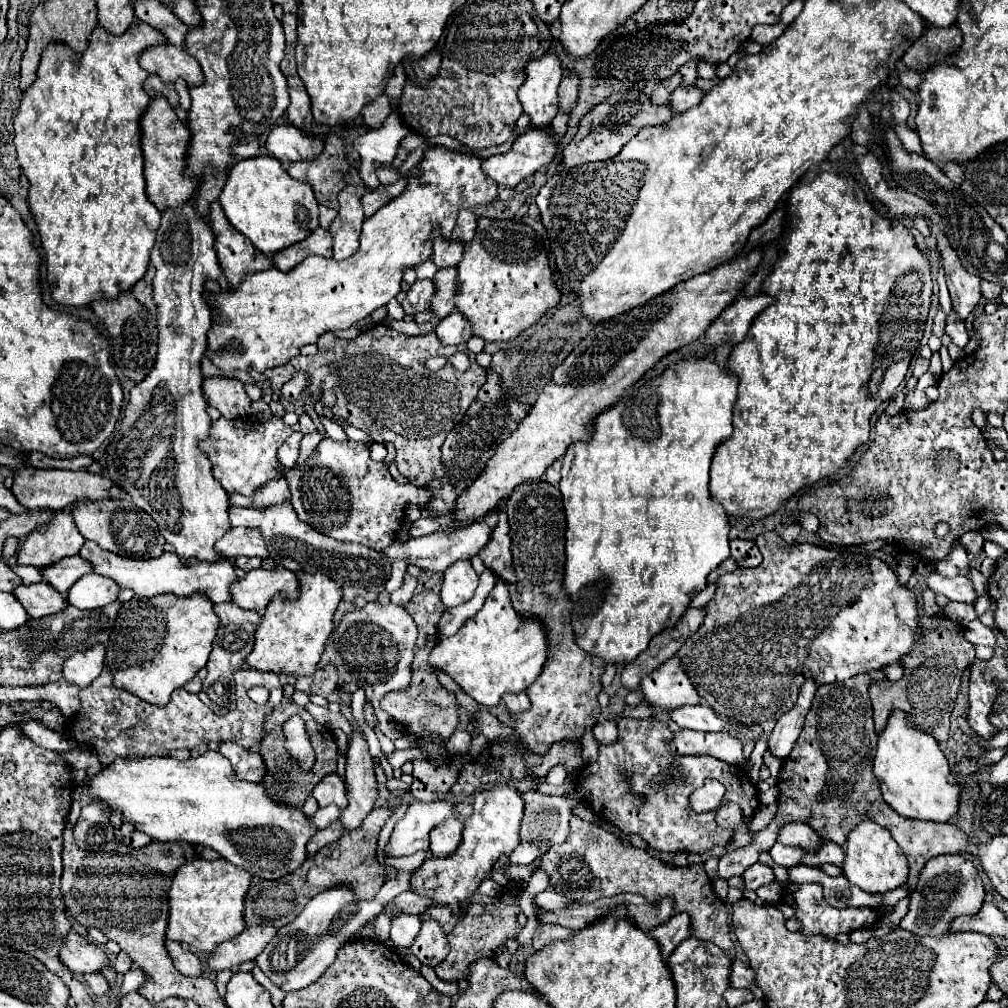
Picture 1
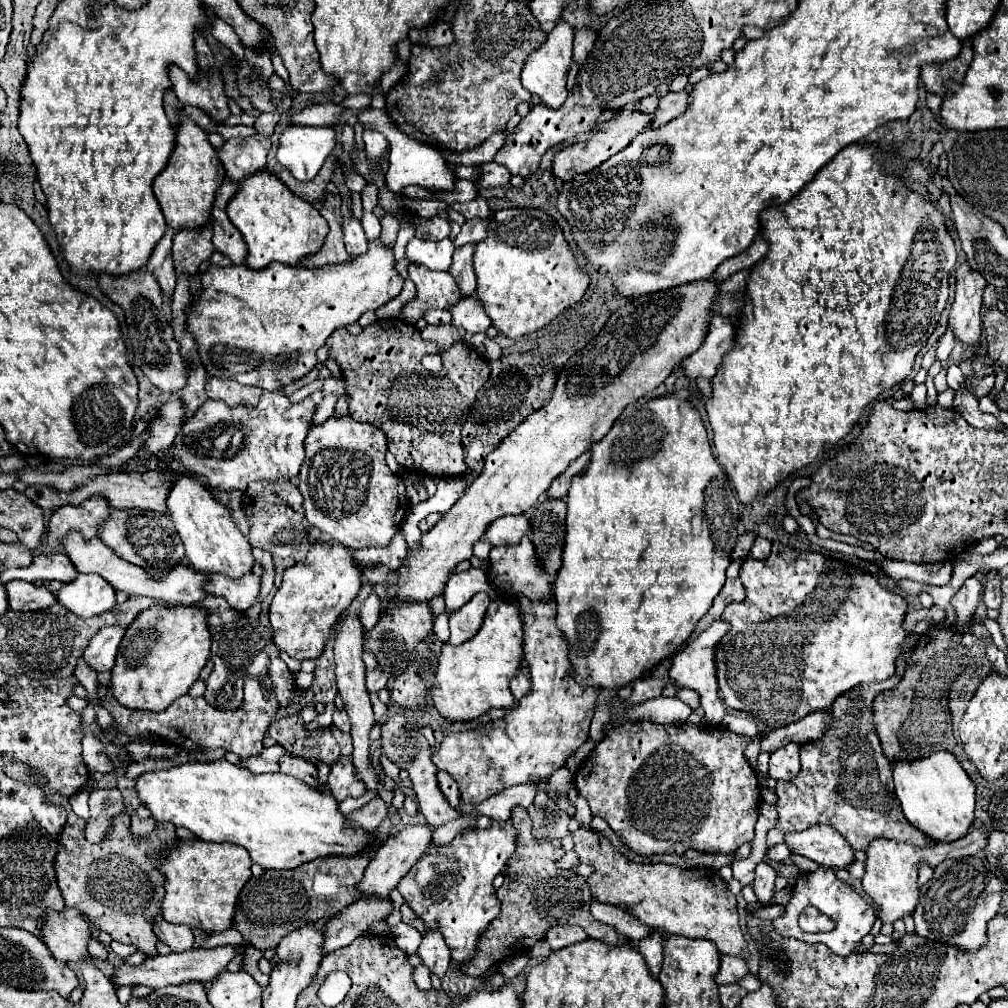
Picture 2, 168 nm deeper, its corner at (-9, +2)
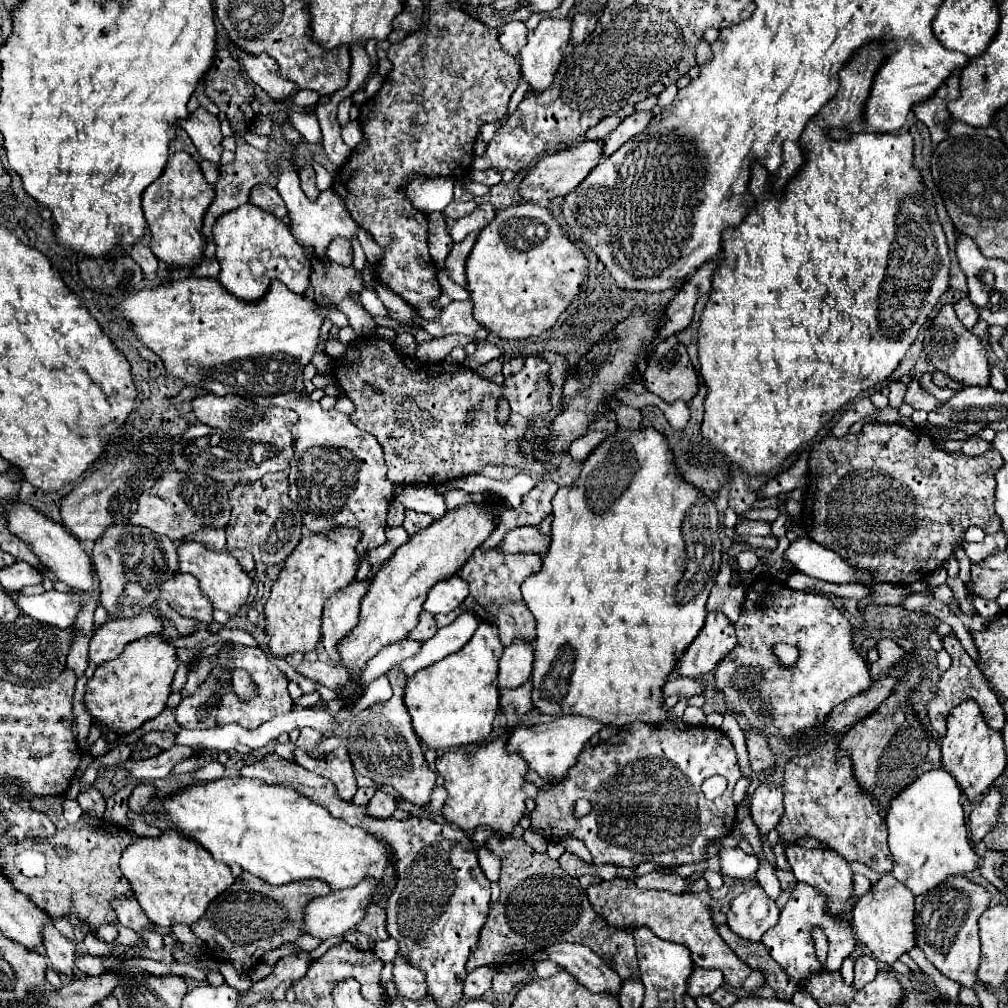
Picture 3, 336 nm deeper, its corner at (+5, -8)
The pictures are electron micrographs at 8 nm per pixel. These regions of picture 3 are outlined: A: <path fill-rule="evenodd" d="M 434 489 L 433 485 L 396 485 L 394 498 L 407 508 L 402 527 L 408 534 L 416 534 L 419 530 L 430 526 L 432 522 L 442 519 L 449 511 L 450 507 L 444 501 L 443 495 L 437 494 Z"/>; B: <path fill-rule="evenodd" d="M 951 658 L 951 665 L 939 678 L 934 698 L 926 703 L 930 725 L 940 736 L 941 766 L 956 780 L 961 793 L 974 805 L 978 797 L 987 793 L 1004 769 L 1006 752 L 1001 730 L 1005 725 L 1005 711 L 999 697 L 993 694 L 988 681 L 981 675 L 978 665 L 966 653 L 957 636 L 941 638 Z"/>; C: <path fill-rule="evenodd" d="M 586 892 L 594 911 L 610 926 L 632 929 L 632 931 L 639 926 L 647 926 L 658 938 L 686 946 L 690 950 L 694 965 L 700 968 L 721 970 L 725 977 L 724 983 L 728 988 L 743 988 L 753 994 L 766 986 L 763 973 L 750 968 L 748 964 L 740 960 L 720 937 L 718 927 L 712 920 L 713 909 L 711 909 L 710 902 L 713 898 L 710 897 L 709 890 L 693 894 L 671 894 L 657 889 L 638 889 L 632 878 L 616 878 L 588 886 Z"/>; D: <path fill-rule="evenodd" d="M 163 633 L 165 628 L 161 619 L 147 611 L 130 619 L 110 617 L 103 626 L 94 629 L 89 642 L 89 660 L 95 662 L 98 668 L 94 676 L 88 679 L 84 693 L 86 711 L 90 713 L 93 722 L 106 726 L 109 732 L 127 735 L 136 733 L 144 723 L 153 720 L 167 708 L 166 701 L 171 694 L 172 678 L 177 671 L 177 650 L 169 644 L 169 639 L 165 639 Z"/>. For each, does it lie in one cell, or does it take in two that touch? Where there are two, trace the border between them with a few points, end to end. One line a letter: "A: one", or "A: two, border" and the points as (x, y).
A: two, border (407, 509), (425, 512), (434, 521)
B: two, border (1000, 732), (986, 723), (978, 706), (968, 698), (947, 714), (943, 739)
C: one
D: two, border (162, 635), (148, 635), (134, 639), (114, 658), (98, 665)

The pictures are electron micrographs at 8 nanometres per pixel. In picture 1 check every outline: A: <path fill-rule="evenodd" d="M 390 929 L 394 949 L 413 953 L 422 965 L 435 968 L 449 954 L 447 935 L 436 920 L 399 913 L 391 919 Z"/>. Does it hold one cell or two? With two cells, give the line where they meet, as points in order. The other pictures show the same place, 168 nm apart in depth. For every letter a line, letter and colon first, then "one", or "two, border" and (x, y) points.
A: two, border (421, 919), (419, 929), (410, 944), (409, 950)

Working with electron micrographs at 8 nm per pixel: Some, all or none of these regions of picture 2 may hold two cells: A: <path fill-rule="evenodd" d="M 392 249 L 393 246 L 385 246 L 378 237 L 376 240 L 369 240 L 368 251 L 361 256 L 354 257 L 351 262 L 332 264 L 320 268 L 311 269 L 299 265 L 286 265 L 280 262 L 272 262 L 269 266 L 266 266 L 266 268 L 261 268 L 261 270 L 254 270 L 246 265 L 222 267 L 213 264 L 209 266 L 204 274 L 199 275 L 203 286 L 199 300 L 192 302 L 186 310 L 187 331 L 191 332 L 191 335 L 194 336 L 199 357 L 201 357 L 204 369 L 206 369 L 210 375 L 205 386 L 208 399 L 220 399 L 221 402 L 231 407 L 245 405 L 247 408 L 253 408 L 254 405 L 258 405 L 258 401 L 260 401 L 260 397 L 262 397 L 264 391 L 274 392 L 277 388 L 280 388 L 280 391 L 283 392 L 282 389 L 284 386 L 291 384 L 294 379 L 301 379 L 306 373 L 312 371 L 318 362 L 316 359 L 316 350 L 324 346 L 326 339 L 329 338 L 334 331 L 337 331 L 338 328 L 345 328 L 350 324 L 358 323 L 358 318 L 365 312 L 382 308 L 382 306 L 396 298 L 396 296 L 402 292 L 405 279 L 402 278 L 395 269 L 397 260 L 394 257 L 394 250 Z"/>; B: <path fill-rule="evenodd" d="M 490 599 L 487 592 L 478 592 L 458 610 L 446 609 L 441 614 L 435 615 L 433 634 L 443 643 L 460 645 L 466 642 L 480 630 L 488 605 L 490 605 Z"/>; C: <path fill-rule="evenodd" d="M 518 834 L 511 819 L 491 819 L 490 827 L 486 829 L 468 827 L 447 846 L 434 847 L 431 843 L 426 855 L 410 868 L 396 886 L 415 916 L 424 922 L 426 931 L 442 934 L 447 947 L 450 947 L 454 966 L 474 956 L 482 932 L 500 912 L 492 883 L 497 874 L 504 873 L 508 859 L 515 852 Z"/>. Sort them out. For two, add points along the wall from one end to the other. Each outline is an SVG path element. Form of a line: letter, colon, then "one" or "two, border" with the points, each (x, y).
A: two, border (210, 376), (215, 375), (234, 379), (238, 383), (259, 386), (264, 390)
B: two, border (451, 611), (448, 616), (449, 641)
C: one

